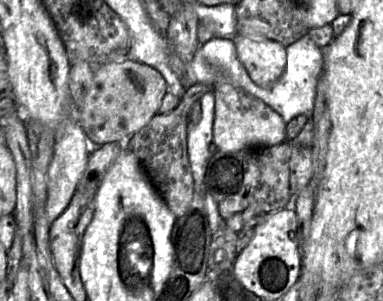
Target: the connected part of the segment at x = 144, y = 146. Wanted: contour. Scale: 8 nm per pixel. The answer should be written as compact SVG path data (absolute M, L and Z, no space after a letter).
M195 84L185 89L180 102L172 111L157 112L144 127L123 142L138 158L153 187L177 219L185 214L194 193L187 146L188 114L195 101L209 89L204 84Z

